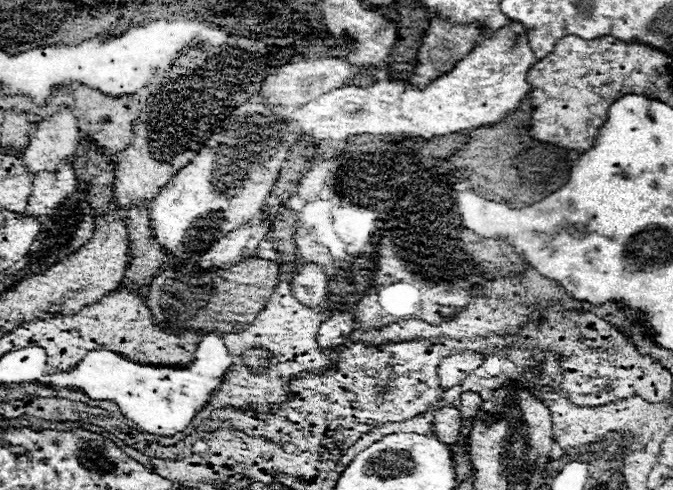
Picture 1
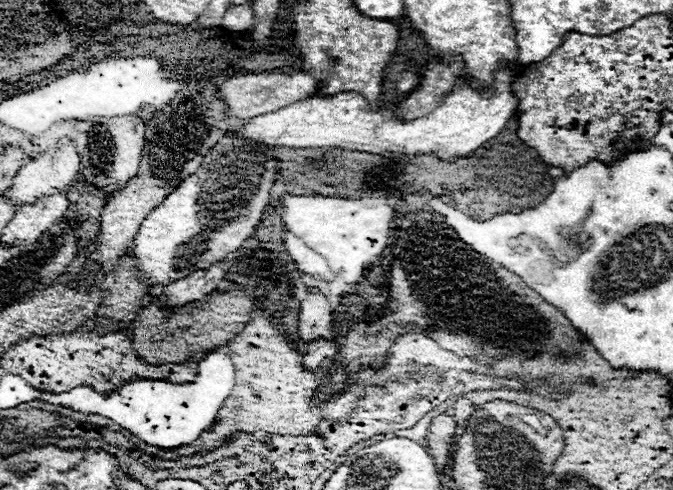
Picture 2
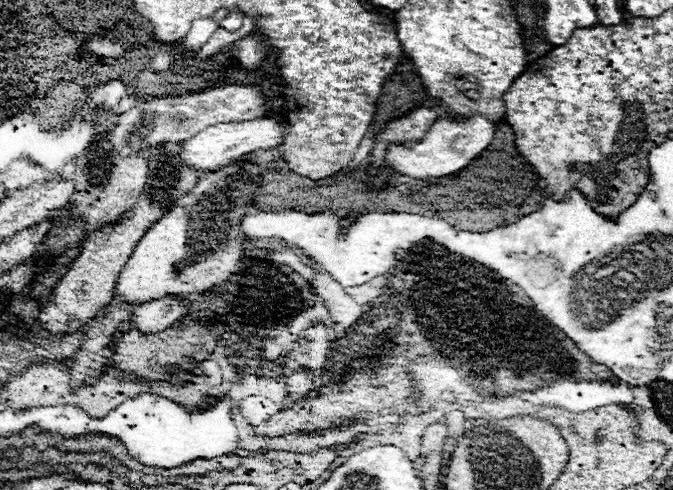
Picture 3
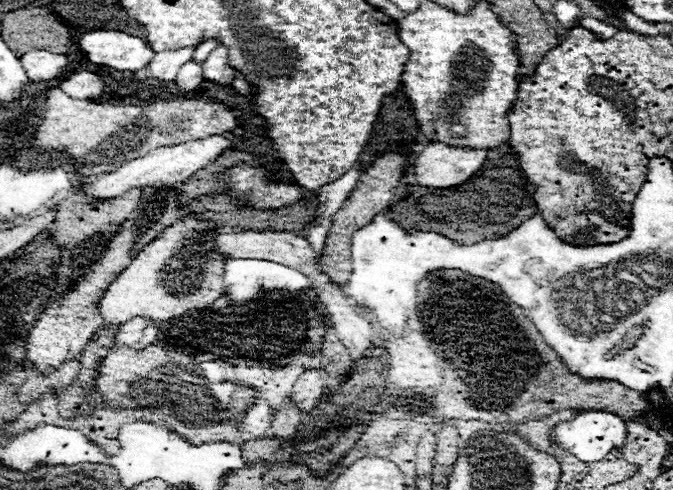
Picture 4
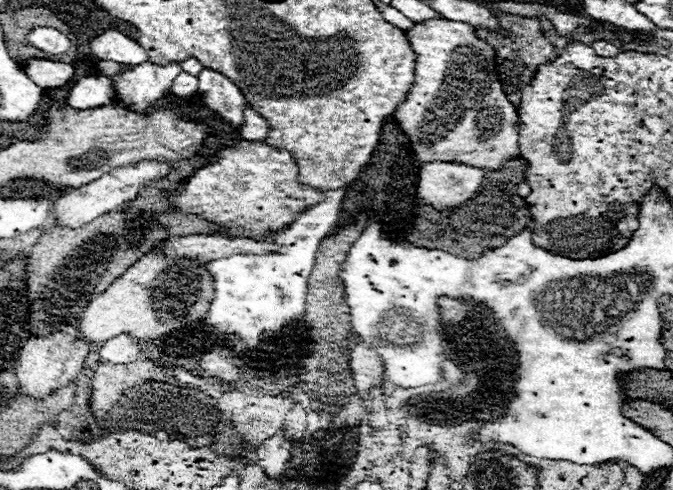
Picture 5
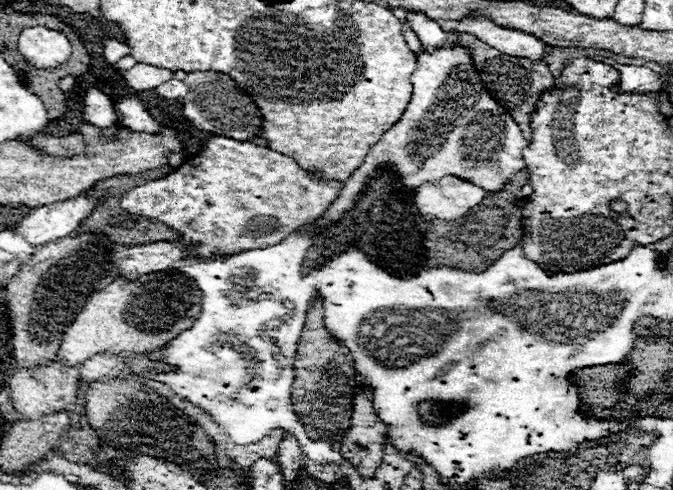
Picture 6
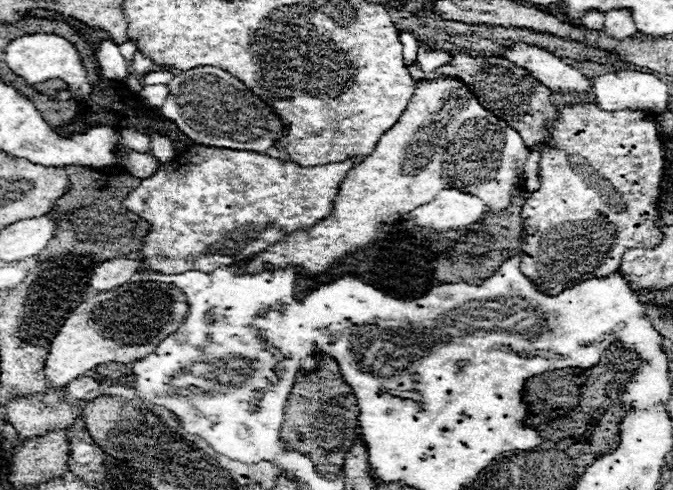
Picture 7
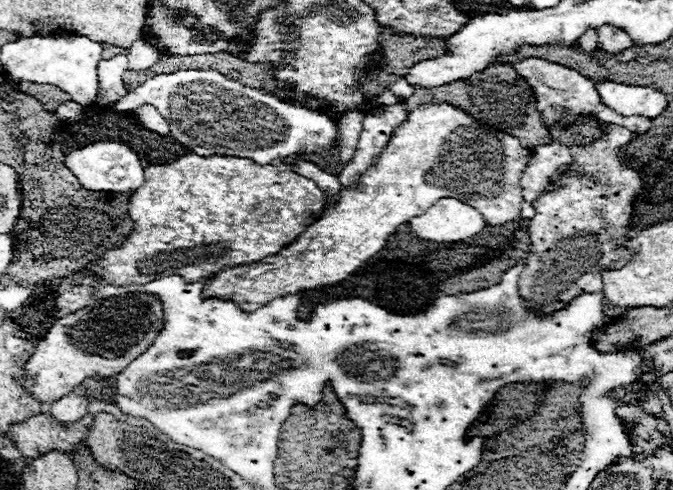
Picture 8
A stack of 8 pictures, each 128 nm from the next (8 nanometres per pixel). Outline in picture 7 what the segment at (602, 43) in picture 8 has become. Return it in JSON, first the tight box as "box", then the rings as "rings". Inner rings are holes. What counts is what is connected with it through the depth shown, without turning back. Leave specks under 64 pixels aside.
{"box":[604,10,638,40],"rings":[[[612,10],[606,14],[604,18],[604,32],[616,40],[626,40],[630,36],[634,36],[638,30],[632,22],[630,12],[622,12],[622,10]]]}

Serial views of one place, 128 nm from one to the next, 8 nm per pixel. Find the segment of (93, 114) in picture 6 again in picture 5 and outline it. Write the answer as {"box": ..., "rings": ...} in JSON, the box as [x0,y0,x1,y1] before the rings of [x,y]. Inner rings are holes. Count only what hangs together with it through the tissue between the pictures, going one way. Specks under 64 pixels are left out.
{"box":[66,76,116,110],"rings":[[[106,76],[80,78],[73,84],[66,99],[70,106],[80,110],[108,106],[116,102],[112,82]]]}

